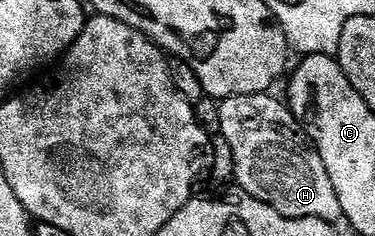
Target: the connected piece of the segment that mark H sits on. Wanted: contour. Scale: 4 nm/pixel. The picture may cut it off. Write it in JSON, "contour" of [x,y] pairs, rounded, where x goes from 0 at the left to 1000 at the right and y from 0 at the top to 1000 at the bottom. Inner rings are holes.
{"contour":[[[725,398],[619,407],[587,428],[587,479],[584,564],[613,602],[629,708],[624,763],[640,775],[637,809],[688,839],[688,856],[776,932],[909,928],[901,822],[891,822],[891,771],[869,737],[869,686],[859,686],[755,419],[733,424]]]}

